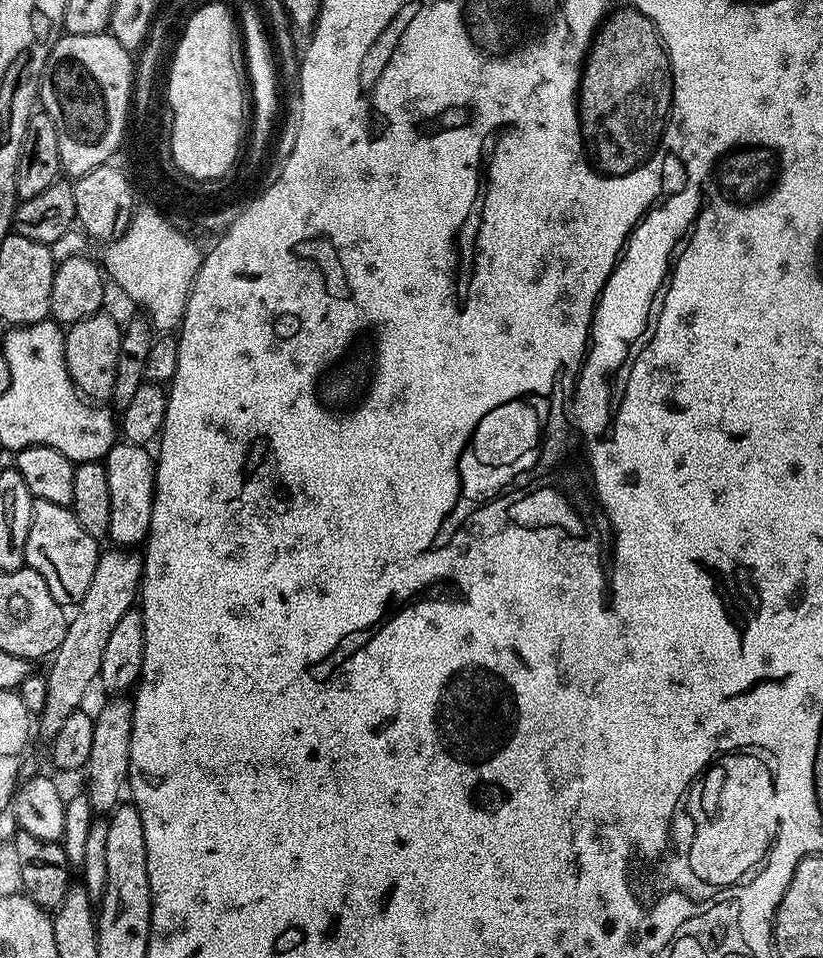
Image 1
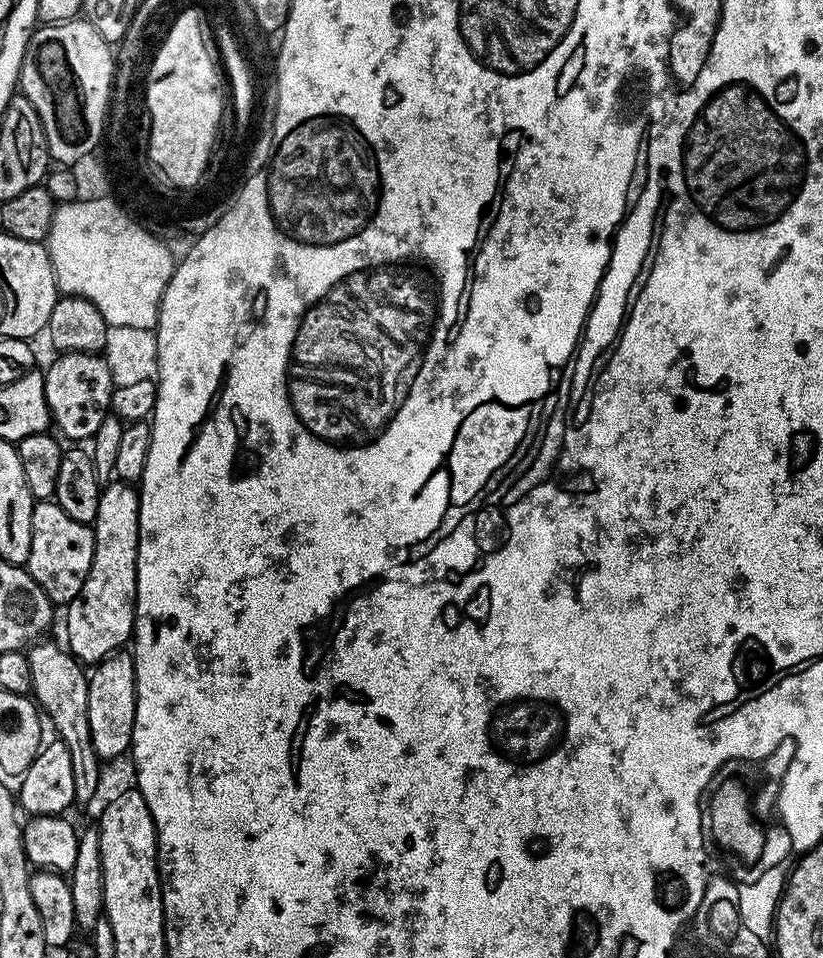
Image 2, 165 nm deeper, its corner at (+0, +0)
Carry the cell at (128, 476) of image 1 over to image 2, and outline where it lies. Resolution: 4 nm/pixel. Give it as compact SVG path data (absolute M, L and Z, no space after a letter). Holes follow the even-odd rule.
M118 479L103 485L98 502L98 518L94 525L98 533L94 542L94 562L90 562L90 574L86 582L82 582L82 590L78 590L76 597L66 606L66 648L77 661L85 665L99 664L113 652L121 651L133 639L136 626L139 509L140 493L133 485Z

